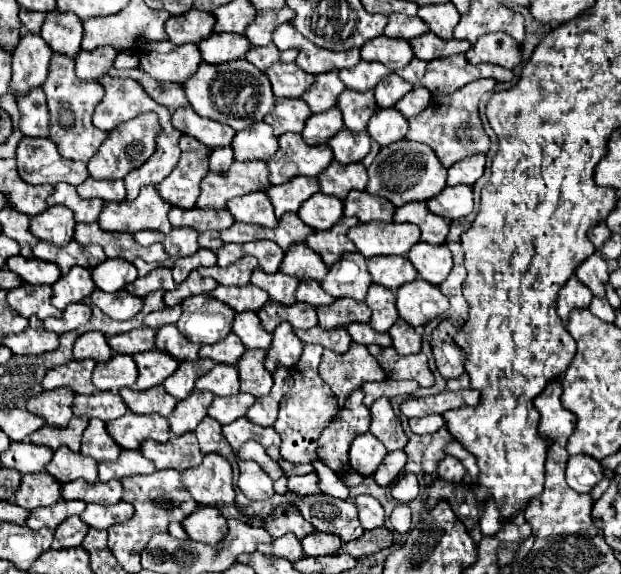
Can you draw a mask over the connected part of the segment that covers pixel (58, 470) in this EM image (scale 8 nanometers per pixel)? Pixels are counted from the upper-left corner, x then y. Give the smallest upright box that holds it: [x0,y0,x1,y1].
[46,446,98,484]

